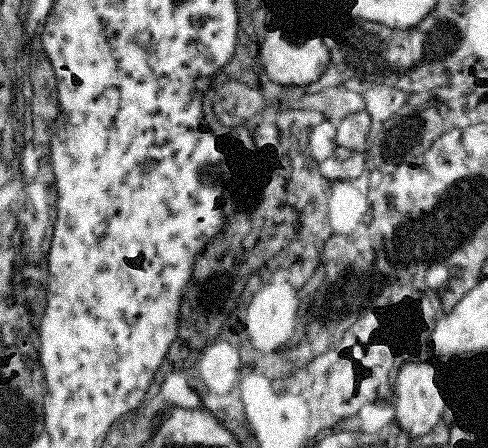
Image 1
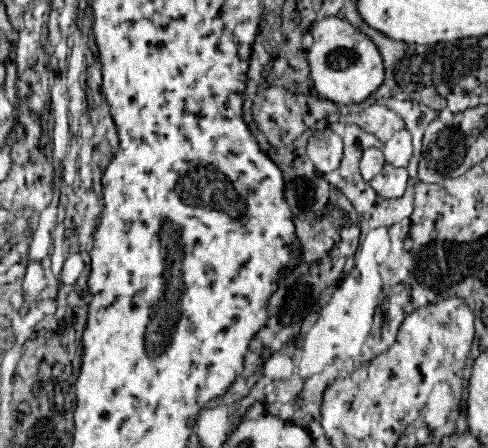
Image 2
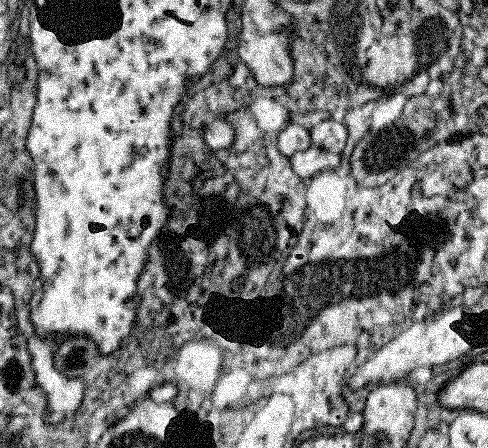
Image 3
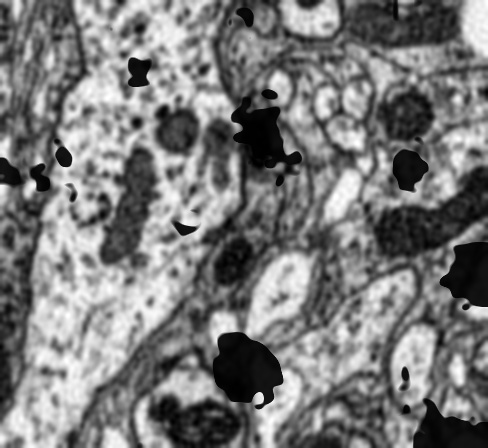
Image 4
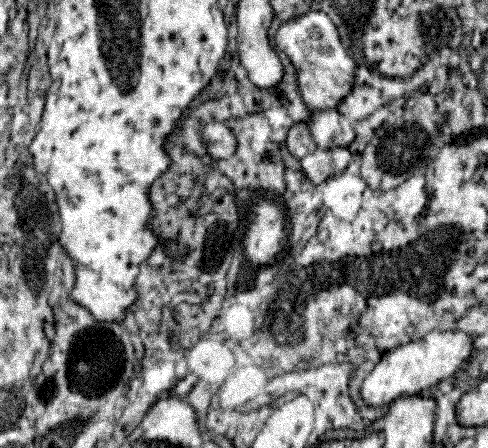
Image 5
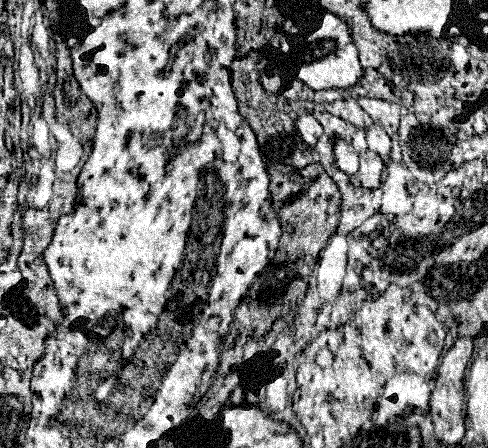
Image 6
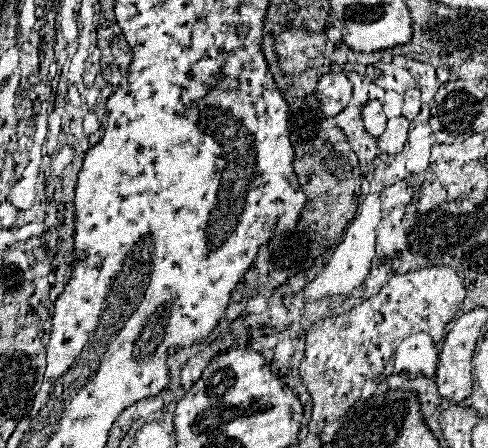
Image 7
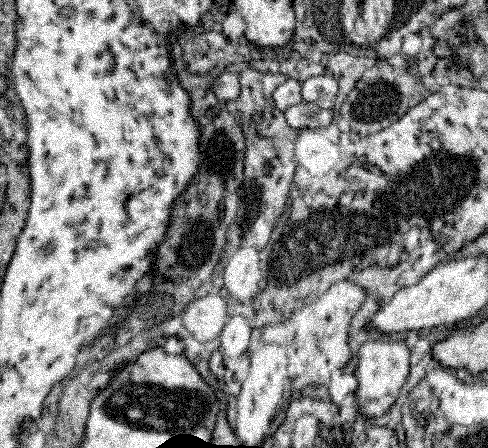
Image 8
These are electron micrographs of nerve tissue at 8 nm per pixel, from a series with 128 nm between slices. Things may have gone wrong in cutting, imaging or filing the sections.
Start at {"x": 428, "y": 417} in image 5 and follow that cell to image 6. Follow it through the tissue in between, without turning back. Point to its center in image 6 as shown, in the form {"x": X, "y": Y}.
{"x": 445, "y": 404}

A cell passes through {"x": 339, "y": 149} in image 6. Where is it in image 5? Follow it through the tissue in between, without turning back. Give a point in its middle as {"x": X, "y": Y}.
{"x": 300, "y": 142}

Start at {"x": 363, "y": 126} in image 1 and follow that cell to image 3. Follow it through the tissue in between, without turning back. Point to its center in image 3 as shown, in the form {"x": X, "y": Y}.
{"x": 333, "y": 136}

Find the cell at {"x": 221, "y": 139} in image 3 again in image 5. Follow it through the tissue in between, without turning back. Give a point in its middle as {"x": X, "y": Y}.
{"x": 219, "y": 141}

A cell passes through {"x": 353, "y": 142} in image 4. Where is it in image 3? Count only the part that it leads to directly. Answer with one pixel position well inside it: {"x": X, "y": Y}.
{"x": 314, "y": 160}

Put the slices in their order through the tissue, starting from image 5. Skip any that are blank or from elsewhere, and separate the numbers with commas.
5, 3, 8, 1, 4, 2, 7, 6

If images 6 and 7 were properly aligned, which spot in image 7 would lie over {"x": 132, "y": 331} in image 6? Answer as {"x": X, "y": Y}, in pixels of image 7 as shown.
{"x": 157, "y": 274}

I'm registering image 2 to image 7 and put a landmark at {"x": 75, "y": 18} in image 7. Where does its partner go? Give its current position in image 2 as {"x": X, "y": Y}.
{"x": 71, "y": 95}

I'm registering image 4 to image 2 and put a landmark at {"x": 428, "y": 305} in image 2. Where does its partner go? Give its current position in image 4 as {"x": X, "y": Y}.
{"x": 383, "y": 274}

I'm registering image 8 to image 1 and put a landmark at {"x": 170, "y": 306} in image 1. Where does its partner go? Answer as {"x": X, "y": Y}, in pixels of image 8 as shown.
{"x": 163, "y": 262}

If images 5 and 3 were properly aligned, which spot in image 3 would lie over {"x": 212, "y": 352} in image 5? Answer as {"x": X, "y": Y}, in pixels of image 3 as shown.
{"x": 193, "y": 355}

